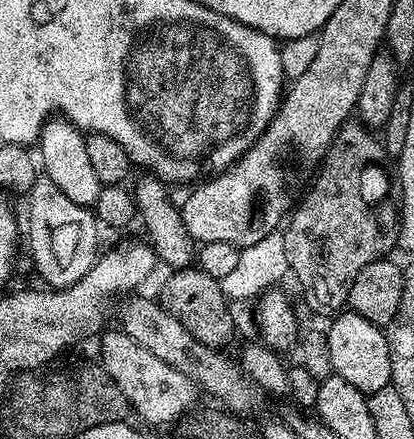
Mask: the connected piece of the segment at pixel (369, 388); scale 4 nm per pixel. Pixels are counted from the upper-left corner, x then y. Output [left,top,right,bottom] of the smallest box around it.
[325,310,391,394]

